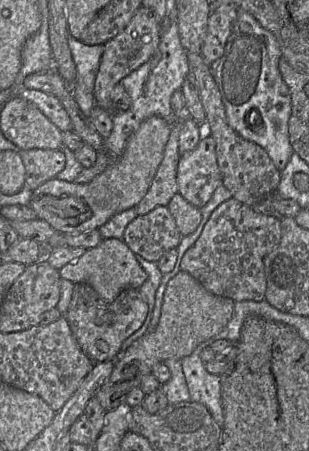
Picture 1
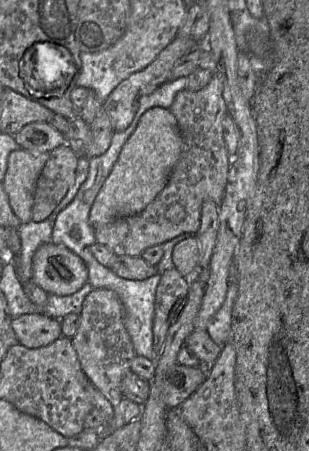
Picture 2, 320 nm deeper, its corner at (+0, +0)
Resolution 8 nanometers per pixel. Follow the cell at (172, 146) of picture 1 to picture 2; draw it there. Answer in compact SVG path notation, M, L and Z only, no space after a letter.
M214 72L210 82L203 89L199 91L184 89L176 95L169 110L177 119L182 138L180 159L172 170L165 188L142 212L133 216L116 218L95 229L96 240L99 244L112 250L116 255L140 257L147 248L163 244L181 234L197 234L201 225L203 202L211 200L220 205L223 200L232 160L223 138L223 120L228 114L223 92L223 83L218 74Z

